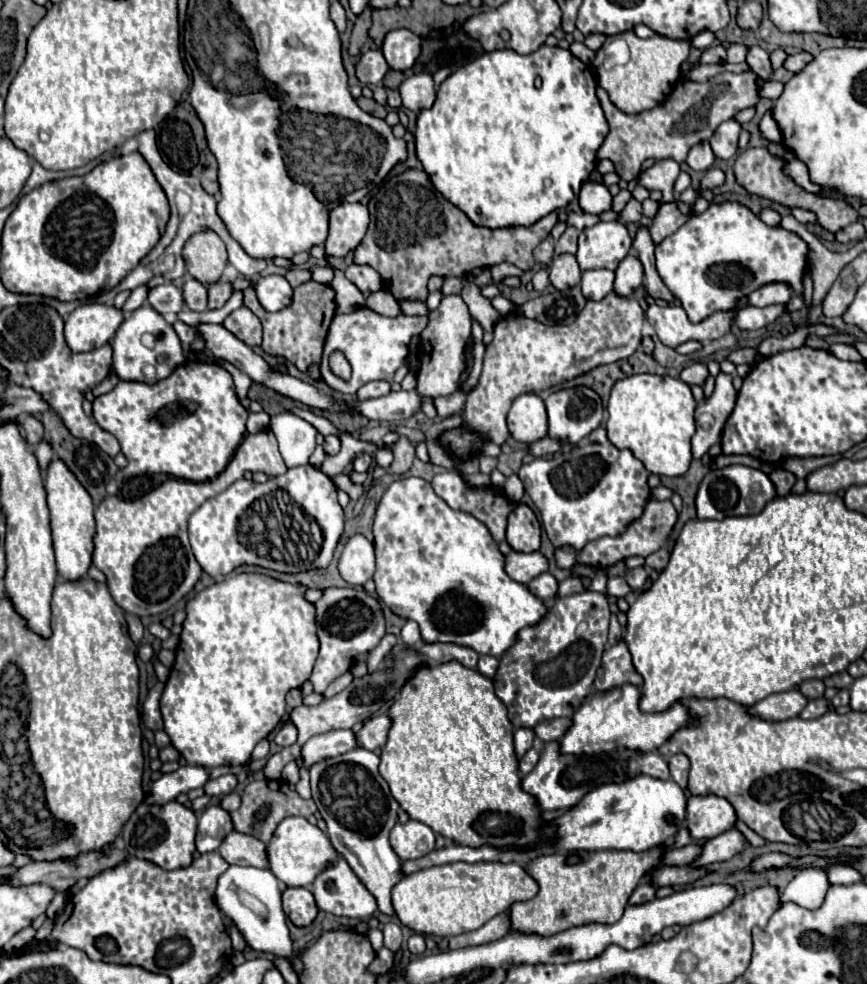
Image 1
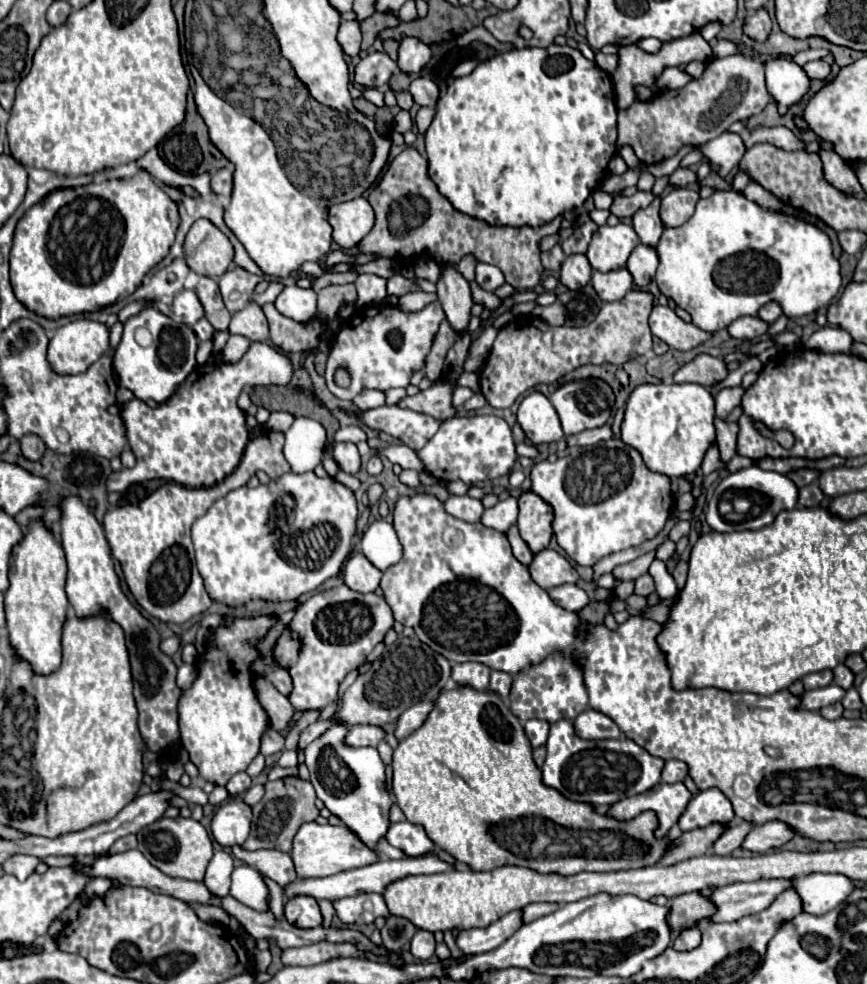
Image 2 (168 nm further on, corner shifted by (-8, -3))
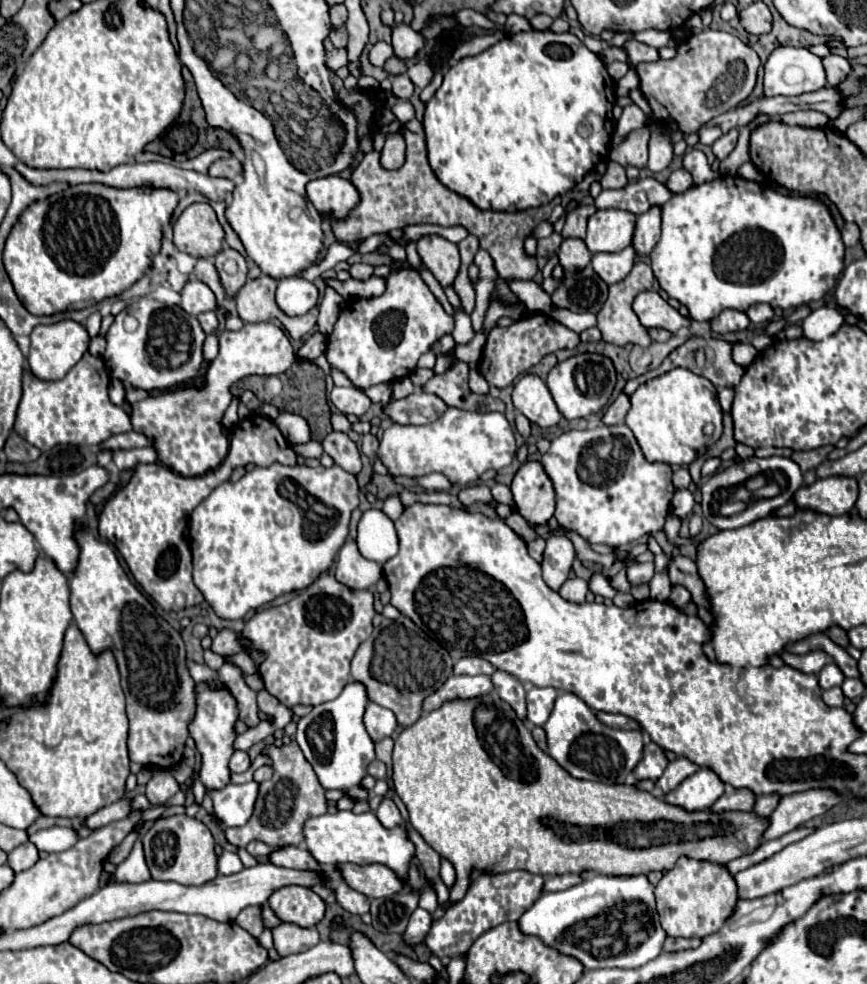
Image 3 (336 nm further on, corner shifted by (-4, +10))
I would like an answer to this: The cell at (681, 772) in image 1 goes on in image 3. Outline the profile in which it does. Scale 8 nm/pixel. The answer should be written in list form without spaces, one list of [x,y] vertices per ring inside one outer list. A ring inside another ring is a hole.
[[[646,737],[646,739],[644,739],[644,749],[642,749],[642,759],[640,759],[640,763],[634,767],[632,773],[634,773],[634,777],[636,777],[638,781],[642,781],[642,779],[652,779],[652,781],[656,781],[656,779],[664,773],[666,765],[668,765],[668,759],[664,757],[662,747],[656,745],[654,741],[650,741],[650,739]]]

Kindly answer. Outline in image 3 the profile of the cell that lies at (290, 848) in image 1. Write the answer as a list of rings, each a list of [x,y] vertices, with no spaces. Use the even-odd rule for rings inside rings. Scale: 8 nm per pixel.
[[[338,811],[338,813],[326,813],[320,817],[312,817],[304,825],[306,845],[308,851],[314,855],[314,859],[320,865],[336,865],[336,863],[356,863],[356,865],[370,865],[380,863],[392,869],[402,883],[408,881],[408,869],[410,861],[416,855],[414,843],[408,839],[404,827],[396,825],[392,829],[386,829],[378,817],[370,811],[366,813],[352,813],[352,811]]]

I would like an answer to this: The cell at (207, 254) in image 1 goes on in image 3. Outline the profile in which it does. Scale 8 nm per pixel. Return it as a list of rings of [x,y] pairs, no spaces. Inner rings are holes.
[[[192,203],[174,223],[174,245],[194,257],[210,259],[222,249],[224,231],[210,203]]]

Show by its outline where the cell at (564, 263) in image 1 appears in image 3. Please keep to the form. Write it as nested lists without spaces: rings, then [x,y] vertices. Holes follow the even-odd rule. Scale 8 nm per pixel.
[[[564,239],[558,249],[558,257],[560,257],[560,265],[568,273],[572,273],[576,269],[584,269],[592,259],[592,255],[582,239]]]

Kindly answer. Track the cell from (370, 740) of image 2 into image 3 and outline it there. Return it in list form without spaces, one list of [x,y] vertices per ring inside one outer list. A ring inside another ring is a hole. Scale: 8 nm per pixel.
[[[376,703],[368,705],[366,715],[364,715],[364,723],[366,723],[368,735],[372,737],[374,743],[378,743],[384,737],[390,737],[398,727],[396,715],[390,709],[386,709],[382,705],[376,705]]]

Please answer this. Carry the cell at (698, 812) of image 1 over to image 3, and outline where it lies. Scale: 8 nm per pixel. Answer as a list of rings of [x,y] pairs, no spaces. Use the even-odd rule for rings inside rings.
[[[702,767],[688,779],[684,779],[676,789],[666,793],[666,803],[684,807],[688,811],[710,809],[718,797],[724,793],[722,779],[708,767]]]

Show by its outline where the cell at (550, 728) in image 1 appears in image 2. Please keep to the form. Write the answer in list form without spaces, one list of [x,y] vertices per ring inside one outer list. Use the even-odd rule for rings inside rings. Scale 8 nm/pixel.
[[[586,710],[574,720],[574,730],[584,740],[602,740],[602,738],[618,738],[620,728],[612,718],[602,712]]]

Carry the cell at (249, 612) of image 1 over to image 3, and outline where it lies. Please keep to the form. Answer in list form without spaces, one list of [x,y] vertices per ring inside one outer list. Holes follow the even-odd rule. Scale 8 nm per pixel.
[[[198,683],[196,687],[198,693],[198,707],[196,707],[196,717],[190,725],[190,735],[196,741],[198,753],[202,753],[202,767],[200,767],[200,781],[206,789],[224,789],[230,783],[230,769],[228,769],[228,759],[234,753],[232,743],[234,743],[234,721],[238,719],[238,709],[236,709],[236,699],[230,695],[228,689],[218,689],[212,691],[208,689],[206,683]]]

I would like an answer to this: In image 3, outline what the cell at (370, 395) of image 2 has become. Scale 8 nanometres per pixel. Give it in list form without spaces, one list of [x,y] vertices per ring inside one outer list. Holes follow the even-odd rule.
[[[334,387],[330,393],[330,401],[342,415],[364,415],[368,407],[372,405],[370,399],[360,389],[346,389],[346,387]]]

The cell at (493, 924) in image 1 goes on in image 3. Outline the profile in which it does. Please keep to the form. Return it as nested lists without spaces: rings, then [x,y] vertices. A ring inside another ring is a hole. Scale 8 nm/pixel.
[[[574,873],[548,877],[546,883],[544,883],[544,891],[562,891],[562,889],[568,889],[572,885],[578,885],[580,881],[582,881],[582,877],[580,875],[574,875]]]

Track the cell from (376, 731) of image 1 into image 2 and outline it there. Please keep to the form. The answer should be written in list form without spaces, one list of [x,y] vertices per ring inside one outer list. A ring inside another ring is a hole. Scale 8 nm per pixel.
[[[418,702],[412,708],[404,710],[396,722],[396,730],[394,730],[396,740],[404,740],[406,736],[410,736],[426,720],[430,710],[432,710],[432,702]]]

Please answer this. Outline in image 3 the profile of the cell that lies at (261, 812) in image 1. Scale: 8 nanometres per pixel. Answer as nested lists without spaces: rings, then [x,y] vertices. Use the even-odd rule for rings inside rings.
[[[290,741],[288,745],[280,745],[280,747],[266,745],[262,753],[270,757],[276,773],[272,779],[260,783],[260,795],[250,821],[242,827],[228,827],[226,839],[236,847],[246,847],[250,841],[256,839],[264,841],[270,847],[284,847],[284,845],[300,847],[304,843],[304,833],[302,833],[304,823],[310,817],[324,815],[328,809],[326,789],[320,785],[312,765],[306,761],[296,741]]]

